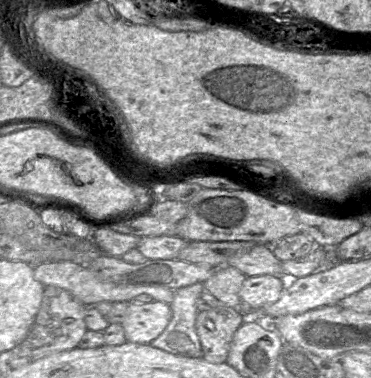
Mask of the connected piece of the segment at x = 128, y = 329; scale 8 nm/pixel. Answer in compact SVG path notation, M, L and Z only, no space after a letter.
M153 301L146 304L130 302L121 324L127 342L150 344L161 335L172 317L169 304Z

